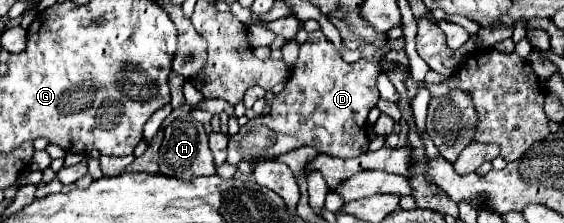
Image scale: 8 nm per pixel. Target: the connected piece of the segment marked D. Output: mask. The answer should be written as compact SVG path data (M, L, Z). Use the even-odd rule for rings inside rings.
M323 31L309 33L309 39L301 45L299 59L285 89L273 97L269 125L257 125L249 131L241 129L237 135L231 135L227 163L239 165L241 161L265 161L301 145L313 145L319 153L331 153L341 159L365 153L369 147L367 115L379 99L379 91L375 87L379 57L391 50L384 46L371 59L345 63Z

